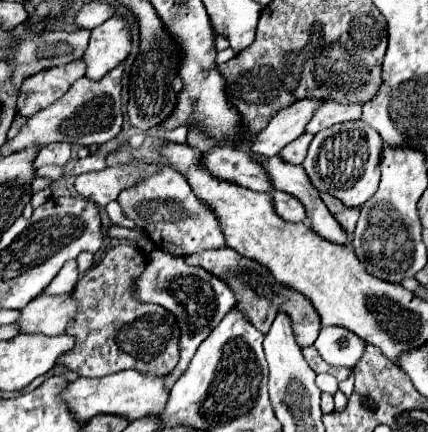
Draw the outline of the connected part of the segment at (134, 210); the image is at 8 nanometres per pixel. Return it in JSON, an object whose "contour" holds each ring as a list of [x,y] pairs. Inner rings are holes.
{"contour":[[[166,168],[148,180],[122,190],[118,196],[122,212],[136,222],[140,230],[144,230],[150,240],[160,248],[174,256],[188,256],[204,250],[226,248],[226,238],[220,228],[220,222],[212,208],[196,198],[188,180],[176,172],[174,168]]]}

